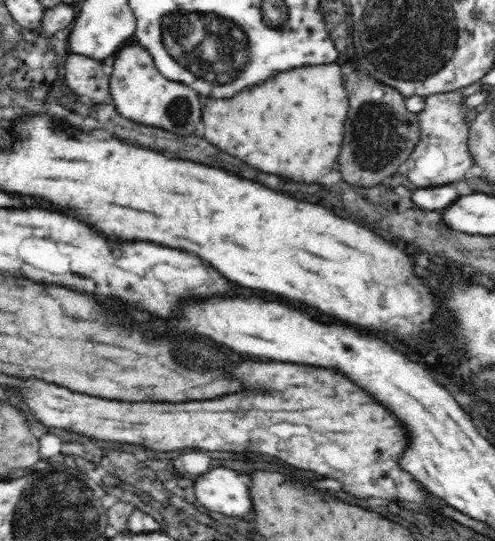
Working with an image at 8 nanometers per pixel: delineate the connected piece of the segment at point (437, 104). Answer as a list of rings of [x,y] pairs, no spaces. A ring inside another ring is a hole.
[[[460,91],[438,93],[425,96],[425,106],[417,114],[420,140],[415,144],[414,151],[407,161],[409,165],[409,181],[417,187],[431,187],[431,185],[447,185],[451,181],[463,179],[467,171],[474,165],[474,161],[468,153],[467,140],[469,131],[469,119],[477,110],[466,109],[462,105],[465,99]],[[461,163],[461,171],[455,169],[455,165]]]

